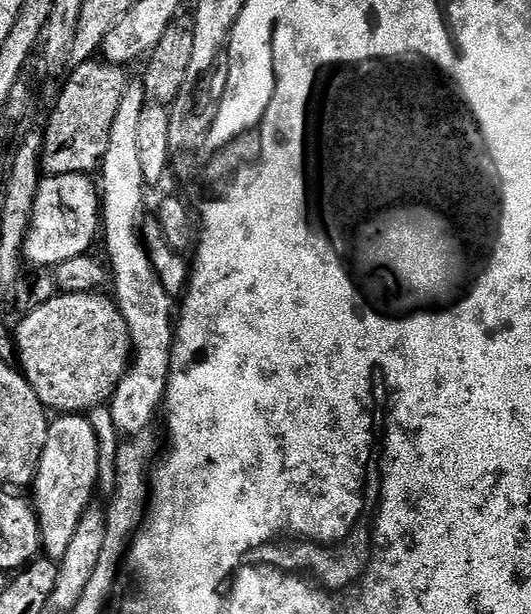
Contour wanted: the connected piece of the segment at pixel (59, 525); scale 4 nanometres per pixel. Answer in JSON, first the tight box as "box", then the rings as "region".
{"box":[31,413,98,559],"region":[[[65,413],[54,418],[49,424],[47,443],[31,484],[31,503],[38,517],[40,544],[48,558],[63,559],[80,518],[90,506],[98,480],[98,440],[88,418],[79,413]]]}

